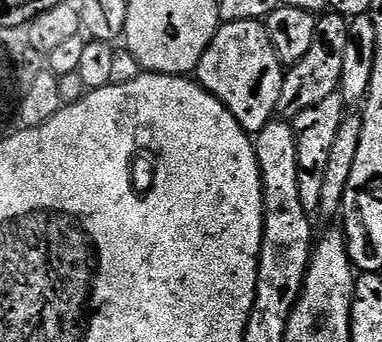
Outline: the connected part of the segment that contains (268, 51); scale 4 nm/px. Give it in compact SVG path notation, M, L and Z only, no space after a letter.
M261 19L228 20L219 27L208 50L202 55L202 61L196 69L196 79L213 93L219 91L219 84L222 87L221 99L229 102L229 110L242 124L242 128L257 134L275 115L286 72L284 61L270 40L270 31Z

